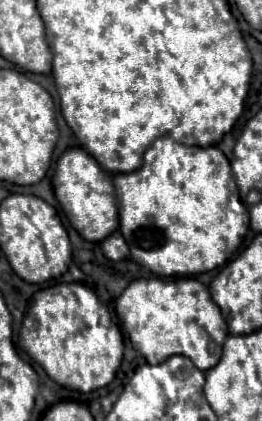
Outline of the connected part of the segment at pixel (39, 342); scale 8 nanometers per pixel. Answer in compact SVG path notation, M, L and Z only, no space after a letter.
M79 282L58 283L34 295L34 303L28 309L20 329L18 346L38 365L42 365L50 379L54 379L66 389L76 389L80 393L106 387L116 377L124 353L122 333L119 326L111 320L107 307L99 300L94 290Z

